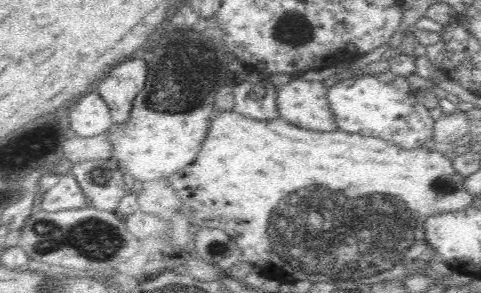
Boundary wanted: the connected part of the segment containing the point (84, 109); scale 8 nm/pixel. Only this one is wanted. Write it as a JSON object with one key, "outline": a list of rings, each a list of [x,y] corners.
{"outline":[[[97,92],[83,96],[71,110],[71,128],[75,134],[89,138],[105,133],[112,124],[109,106]]]}

